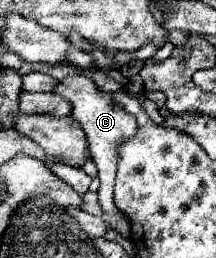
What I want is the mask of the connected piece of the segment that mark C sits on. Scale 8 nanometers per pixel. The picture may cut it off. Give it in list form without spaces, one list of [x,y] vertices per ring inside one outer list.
[[[68,75],[60,81],[56,81],[54,85],[54,93],[64,97],[72,111],[70,115],[82,125],[84,133],[86,133],[86,139],[90,143],[90,153],[92,153],[92,161],[96,163],[98,167],[98,179],[100,179],[100,191],[98,191],[98,201],[104,209],[104,213],[120,213],[118,207],[112,203],[112,181],[114,181],[114,171],[116,171],[116,161],[118,161],[118,155],[116,155],[116,147],[118,143],[130,139],[136,135],[136,119],[126,113],[116,101],[112,101],[112,97],[104,91],[98,89],[98,85],[90,79],[90,77],[84,77],[84,75]]]

